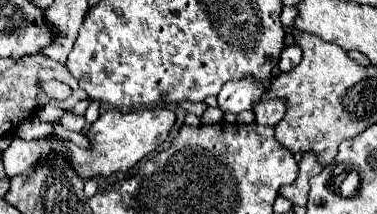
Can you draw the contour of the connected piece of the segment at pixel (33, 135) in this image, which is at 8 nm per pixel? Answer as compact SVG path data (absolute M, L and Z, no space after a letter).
M28 117L26 123L20 123L20 127L16 129L16 135L22 137L24 141L30 141L30 139L40 139L42 135L50 135L52 131L54 131L52 123L40 121L38 117Z

